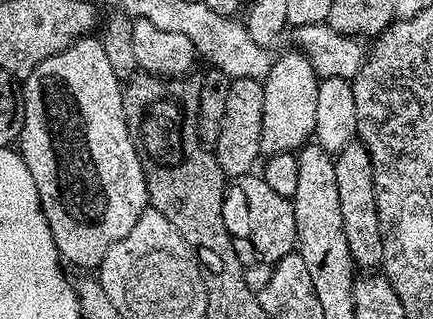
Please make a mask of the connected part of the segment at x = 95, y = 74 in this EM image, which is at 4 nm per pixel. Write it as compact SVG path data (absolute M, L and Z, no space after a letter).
M83 37L69 43L60 53L40 61L23 83L26 84L20 87L24 109L20 154L32 173L32 181L36 181L42 212L52 229L56 249L69 266L71 263L74 267L97 269L104 261L104 253L132 233L132 225L140 221L150 202L142 162L124 117L123 84L112 73L98 37Z

